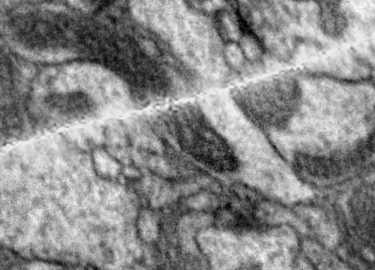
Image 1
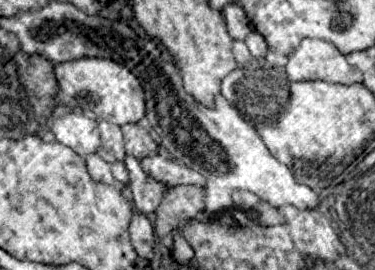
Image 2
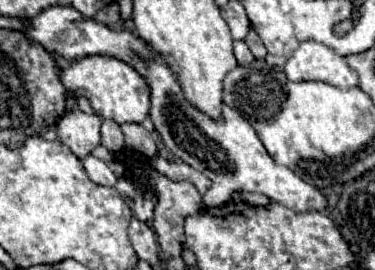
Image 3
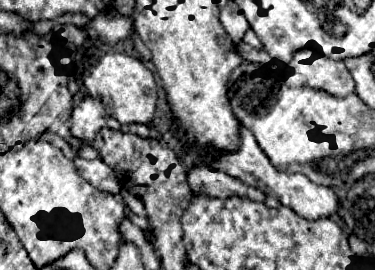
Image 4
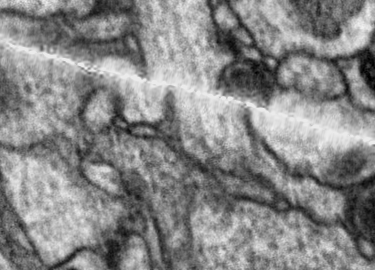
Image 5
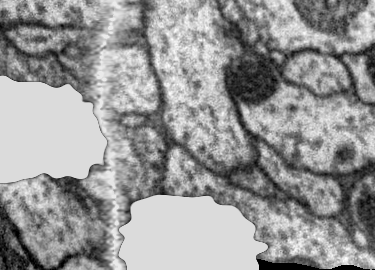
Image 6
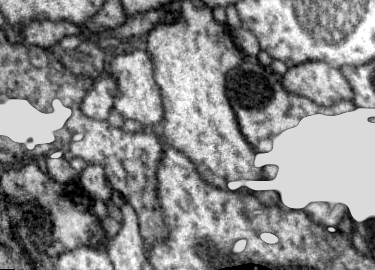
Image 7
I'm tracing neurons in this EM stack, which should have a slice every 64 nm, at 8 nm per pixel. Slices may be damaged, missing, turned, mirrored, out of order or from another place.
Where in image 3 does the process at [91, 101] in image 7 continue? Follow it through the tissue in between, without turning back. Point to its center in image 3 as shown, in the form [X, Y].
[81, 131]

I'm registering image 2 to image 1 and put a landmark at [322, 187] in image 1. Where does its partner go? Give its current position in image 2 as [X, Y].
[316, 189]

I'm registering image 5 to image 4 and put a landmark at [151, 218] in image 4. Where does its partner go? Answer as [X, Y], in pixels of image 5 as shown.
[159, 220]

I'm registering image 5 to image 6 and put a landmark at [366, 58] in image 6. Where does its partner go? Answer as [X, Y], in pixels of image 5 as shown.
[359, 64]

